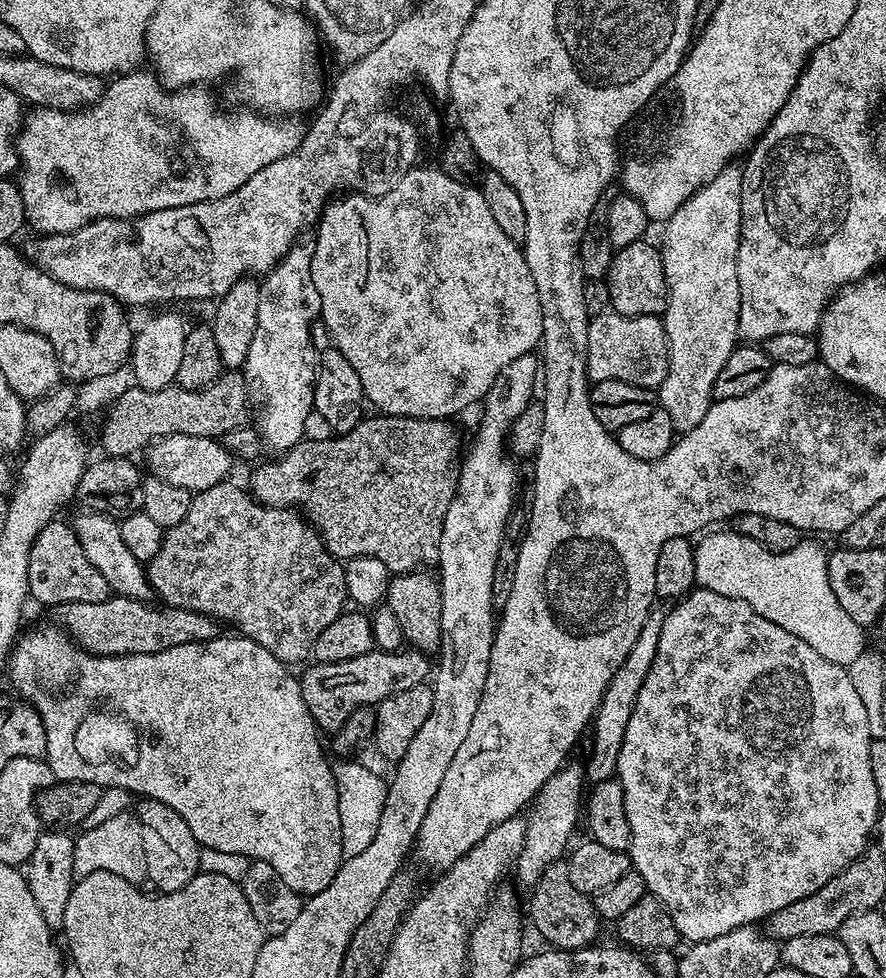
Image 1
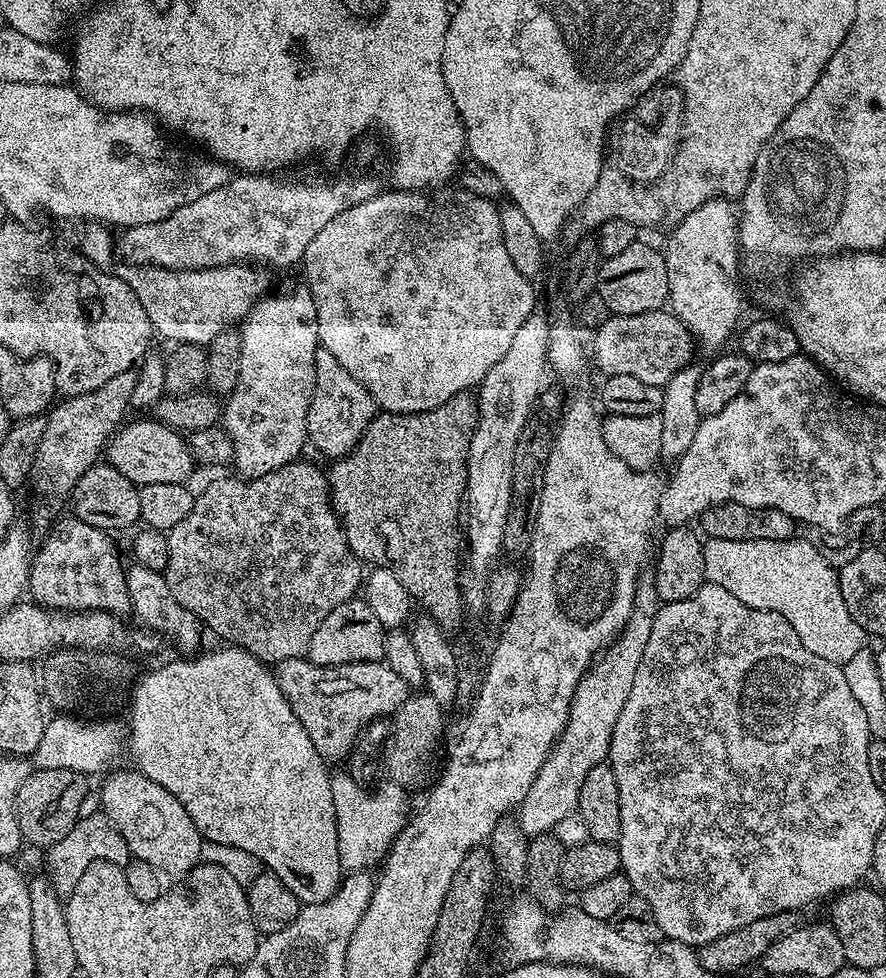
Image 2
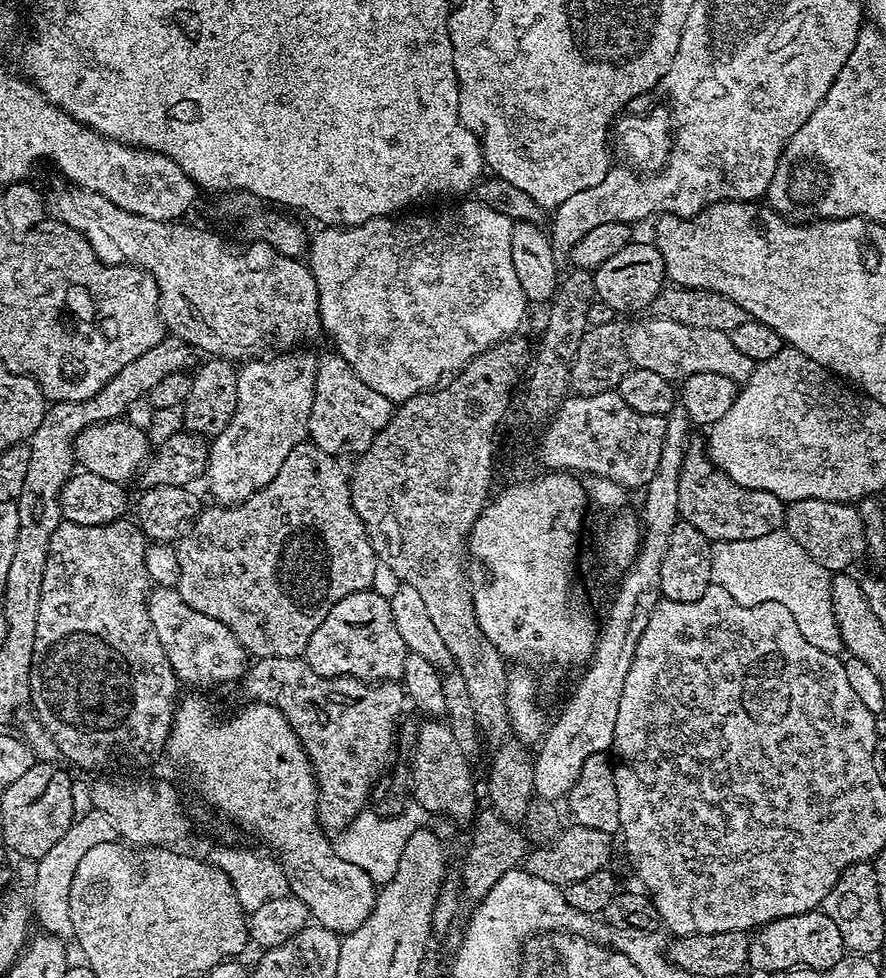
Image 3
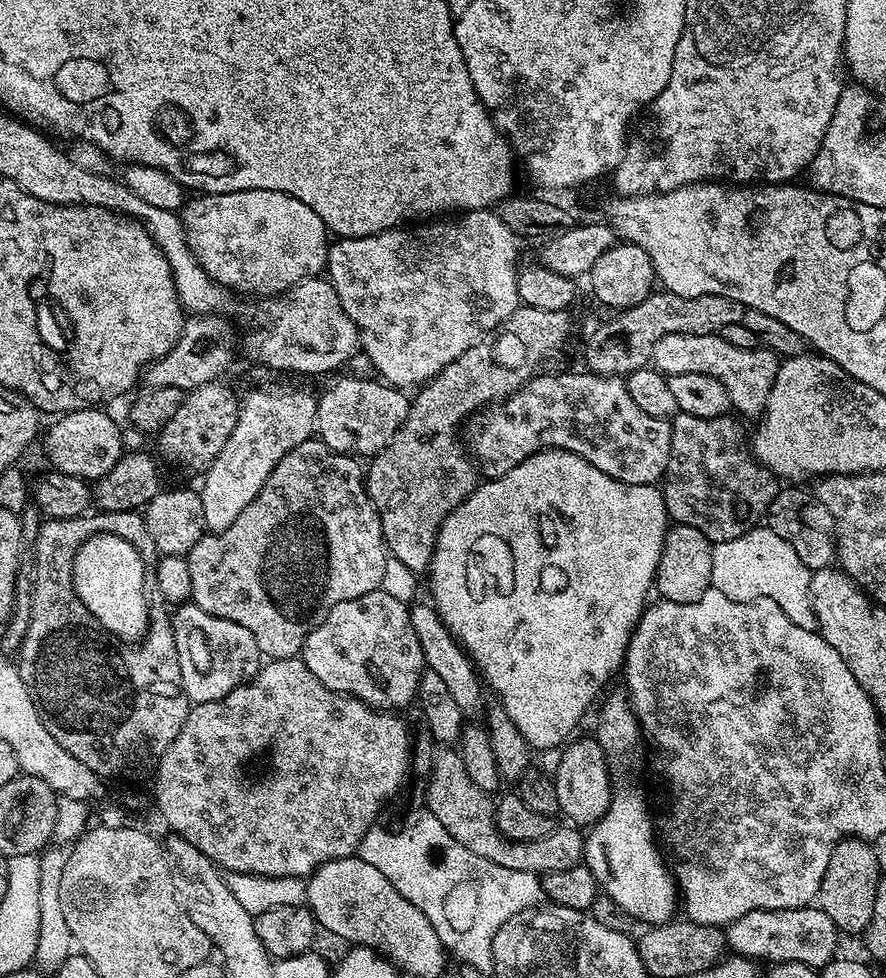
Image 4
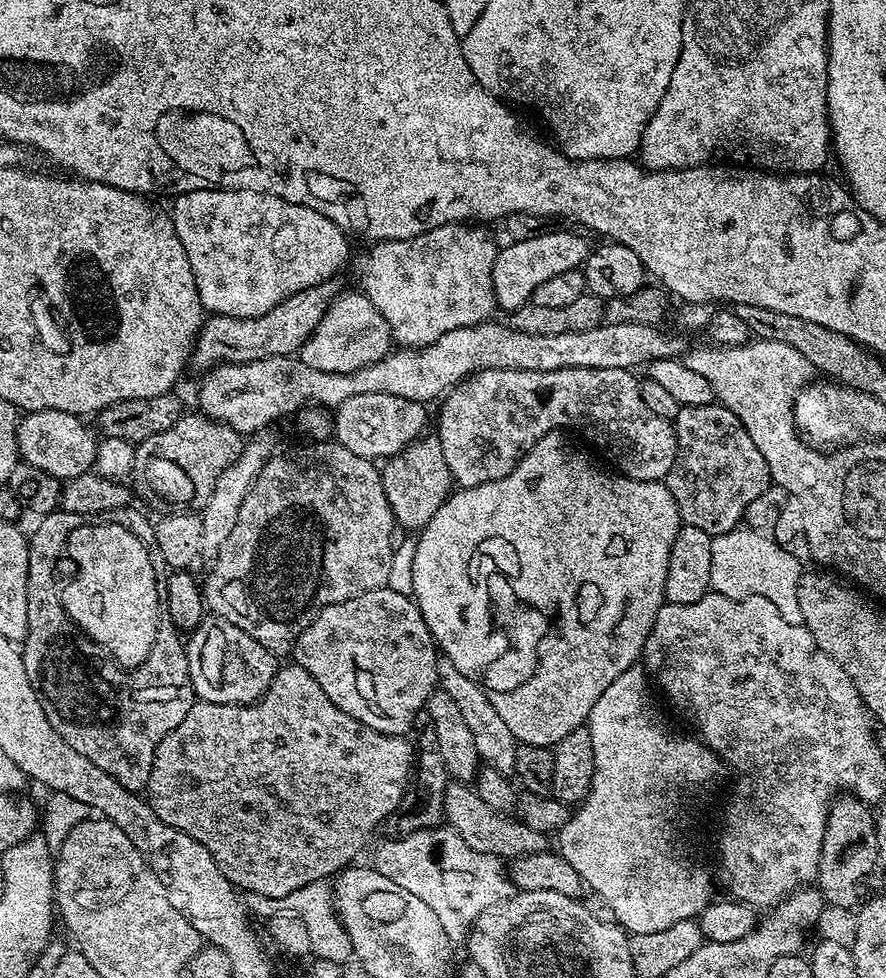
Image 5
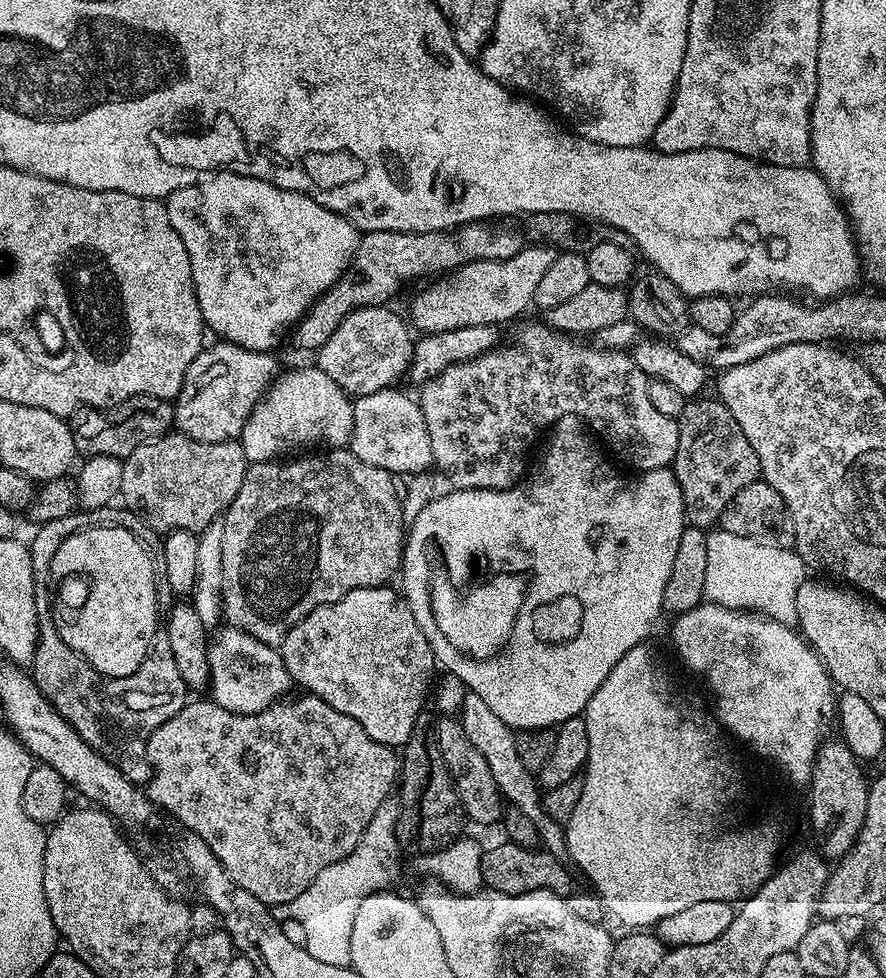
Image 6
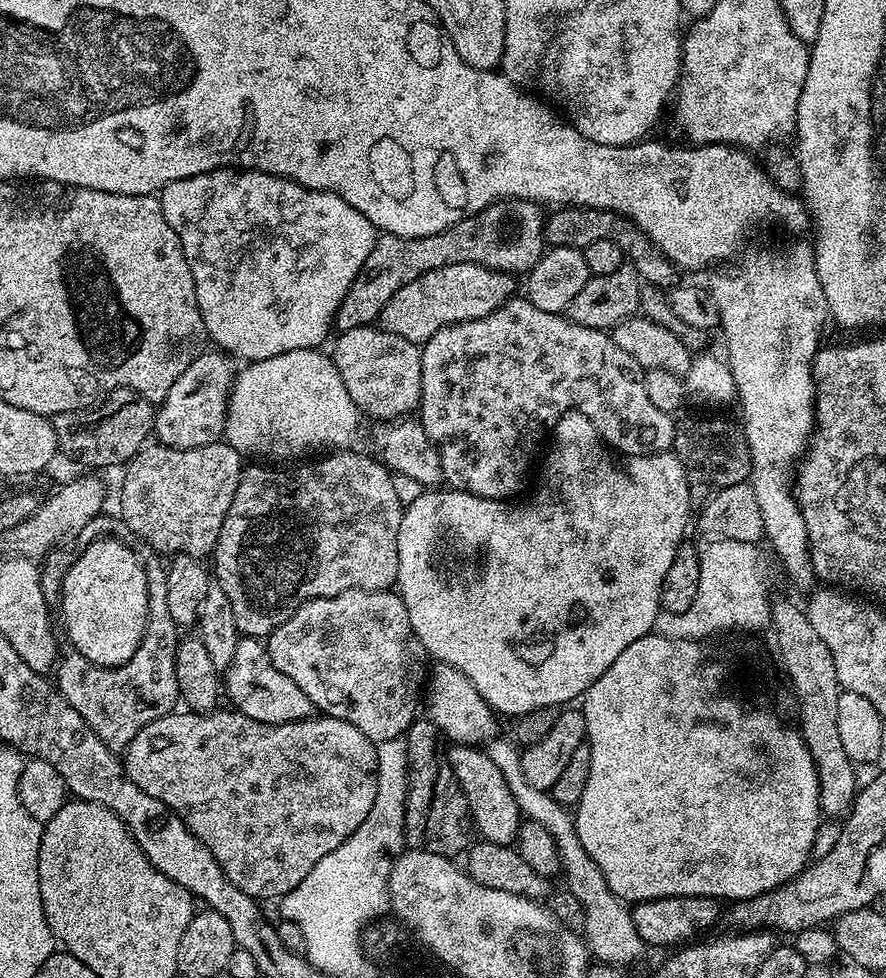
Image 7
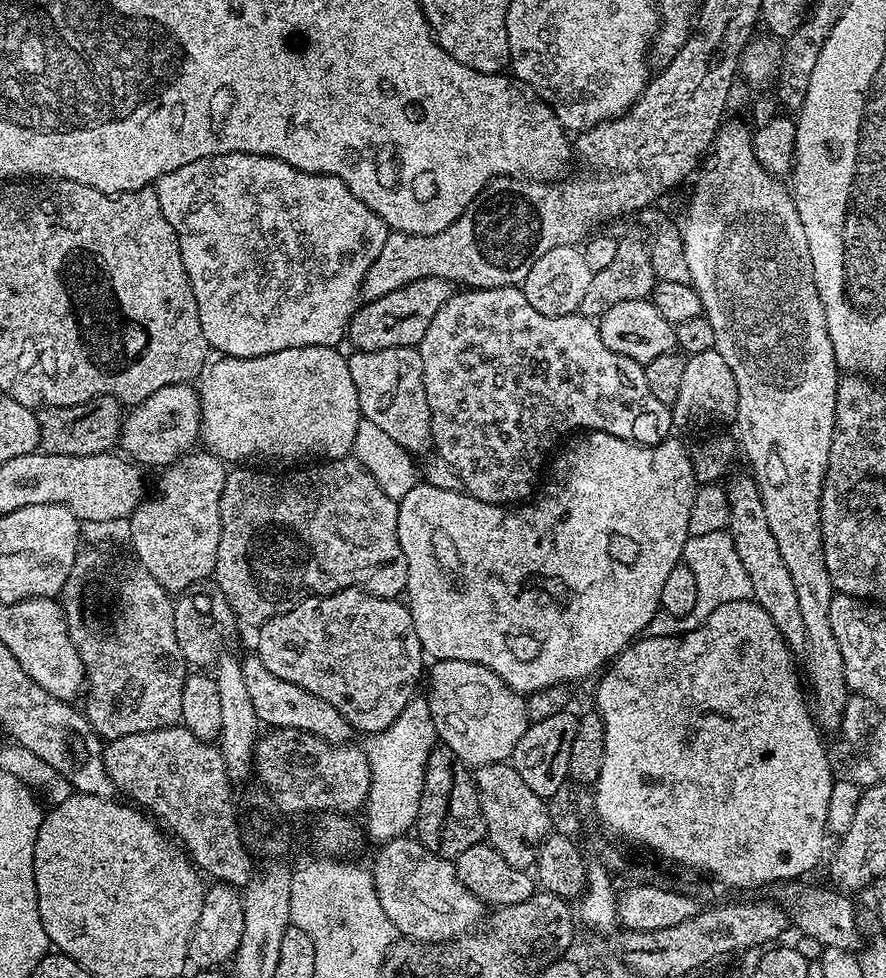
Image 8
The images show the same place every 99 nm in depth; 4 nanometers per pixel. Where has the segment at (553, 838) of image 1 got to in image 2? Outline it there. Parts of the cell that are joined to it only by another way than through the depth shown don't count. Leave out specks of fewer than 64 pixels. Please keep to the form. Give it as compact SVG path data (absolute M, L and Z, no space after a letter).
M648 570L641 571L640 580L636 583L634 606L630 610L626 626L592 661L588 673L578 682L574 698L570 702L566 726L556 739L546 762L542 762L538 778L534 778L526 798L519 806L518 819L525 836L531 838L549 835L571 812L573 815L580 806L582 782L586 782L586 774L590 774L594 766L608 760L614 722L618 722L618 714L622 714L622 706L626 706L626 698L630 698L630 689L634 687L634 674L642 663L642 654L650 639L650 630L654 630L654 618L661 603L656 592L655 575Z

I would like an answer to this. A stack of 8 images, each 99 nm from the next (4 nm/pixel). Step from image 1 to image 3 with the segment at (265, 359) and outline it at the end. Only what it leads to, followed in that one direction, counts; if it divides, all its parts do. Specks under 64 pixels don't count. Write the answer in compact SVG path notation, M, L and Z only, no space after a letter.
M288 350L283 354L272 354L267 358L252 358L241 363L238 368L238 406L234 410L234 418L230 418L230 426L222 430L211 441L208 452L208 471L206 481L217 505L231 506L241 504L250 498L262 486L266 486L282 470L282 462L286 462L286 454L294 450L294 446L305 443L308 436L310 410L314 402L314 386L316 385L317 357L307 356L304 350Z

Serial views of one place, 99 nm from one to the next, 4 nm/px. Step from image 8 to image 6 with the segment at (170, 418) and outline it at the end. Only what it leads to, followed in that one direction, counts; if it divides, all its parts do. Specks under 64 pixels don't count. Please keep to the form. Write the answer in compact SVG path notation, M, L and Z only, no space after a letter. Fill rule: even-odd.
M212 342L190 362L182 390L174 401L175 431L198 442L236 440L246 426L254 406L278 375L272 352L255 352L237 344ZM216 343L216 344L212 344Z

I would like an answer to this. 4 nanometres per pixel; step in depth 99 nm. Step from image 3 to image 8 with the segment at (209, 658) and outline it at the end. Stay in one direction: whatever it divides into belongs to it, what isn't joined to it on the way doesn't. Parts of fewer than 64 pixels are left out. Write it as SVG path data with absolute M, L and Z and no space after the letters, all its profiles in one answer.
M249 654L248 657L243 657L242 679L246 681L246 691L250 693L254 714L258 714L261 725L267 726L269 729L293 728L299 732L309 732L318 738L329 740L331 744L343 744L353 739L352 725L346 722L346 718L342 718L342 714L338 714L338 710L334 710L334 706L330 706L330 702L318 698L318 694L310 694L310 690L302 690L302 686L294 686L294 682L286 682L282 678L277 678L275 674L270 674L270 670L266 670L266 666L262 666L259 656Z

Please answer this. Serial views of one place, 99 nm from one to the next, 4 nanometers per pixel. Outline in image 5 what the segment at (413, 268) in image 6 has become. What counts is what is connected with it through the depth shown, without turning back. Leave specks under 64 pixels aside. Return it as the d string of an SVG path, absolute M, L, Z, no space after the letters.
M331 279L318 286L310 286L310 290L302 290L298 294L278 302L278 306L274 306L274 310L268 310L266 314L262 314L258 318L230 318L229 316L209 315L196 336L196 345L192 348L191 367L193 369L196 367L197 373L203 374L208 369L216 367L217 364L245 364L271 356L290 356L299 353L300 347L307 342L310 334L314 334L318 322L322 322L329 304L341 295L342 288L339 288L336 283L335 279Z

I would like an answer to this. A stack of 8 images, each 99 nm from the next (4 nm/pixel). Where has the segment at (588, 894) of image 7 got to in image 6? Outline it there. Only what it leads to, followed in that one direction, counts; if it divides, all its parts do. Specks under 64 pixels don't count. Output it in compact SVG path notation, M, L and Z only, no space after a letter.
M473 692L465 695L458 711L458 719L462 730L466 730L466 738L480 751L482 758L486 758L486 763L490 766L490 774L494 774L494 782L498 786L500 795L511 807L522 810L522 814L526 814L526 818L534 822L543 851L549 852L551 856L567 857L565 825L546 814L541 785L533 772L526 770L525 764L522 763L514 729L506 726L506 722L502 722L502 718L498 718L498 714L494 714L494 710L490 710L490 706L486 706L486 702L482 702L482 698L478 698L478 694Z

